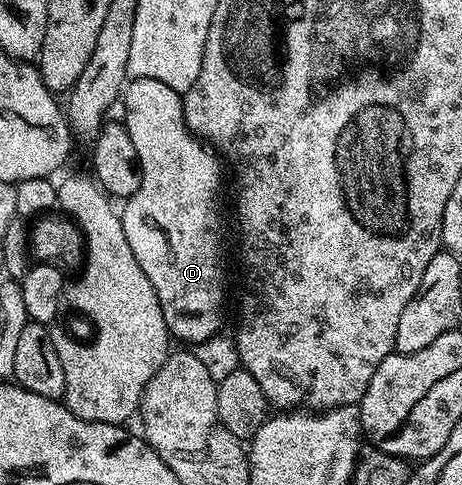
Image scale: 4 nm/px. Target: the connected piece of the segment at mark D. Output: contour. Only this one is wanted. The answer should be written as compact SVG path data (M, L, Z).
M136 78L127 85L124 125L136 147L142 179L140 188L125 199L120 217L128 248L160 300L164 324L177 341L182 341L179 343L197 344L221 331L222 305L226 302L222 206L214 199L222 190L223 163L190 130L182 100L179 91L160 84L160 80Z

